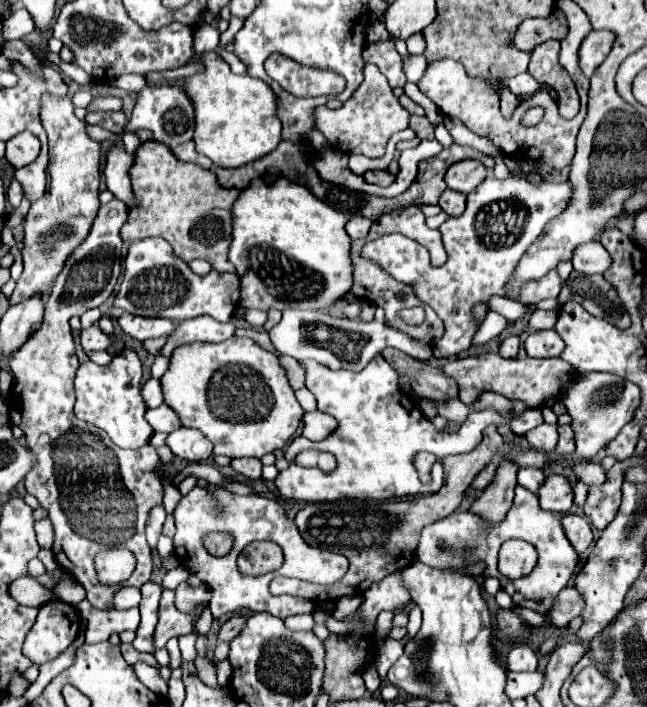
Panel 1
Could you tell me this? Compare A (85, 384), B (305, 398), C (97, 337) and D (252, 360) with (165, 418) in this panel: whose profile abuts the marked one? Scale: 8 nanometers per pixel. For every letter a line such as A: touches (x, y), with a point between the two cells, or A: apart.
A: touches (147, 421)
B: apart
C: apart
D: touches (175, 412)

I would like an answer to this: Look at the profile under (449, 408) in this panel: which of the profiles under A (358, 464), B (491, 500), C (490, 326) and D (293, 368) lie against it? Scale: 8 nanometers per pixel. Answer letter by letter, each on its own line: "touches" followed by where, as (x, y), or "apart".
A: touches (467, 417)
B: apart
C: apart
D: apart

